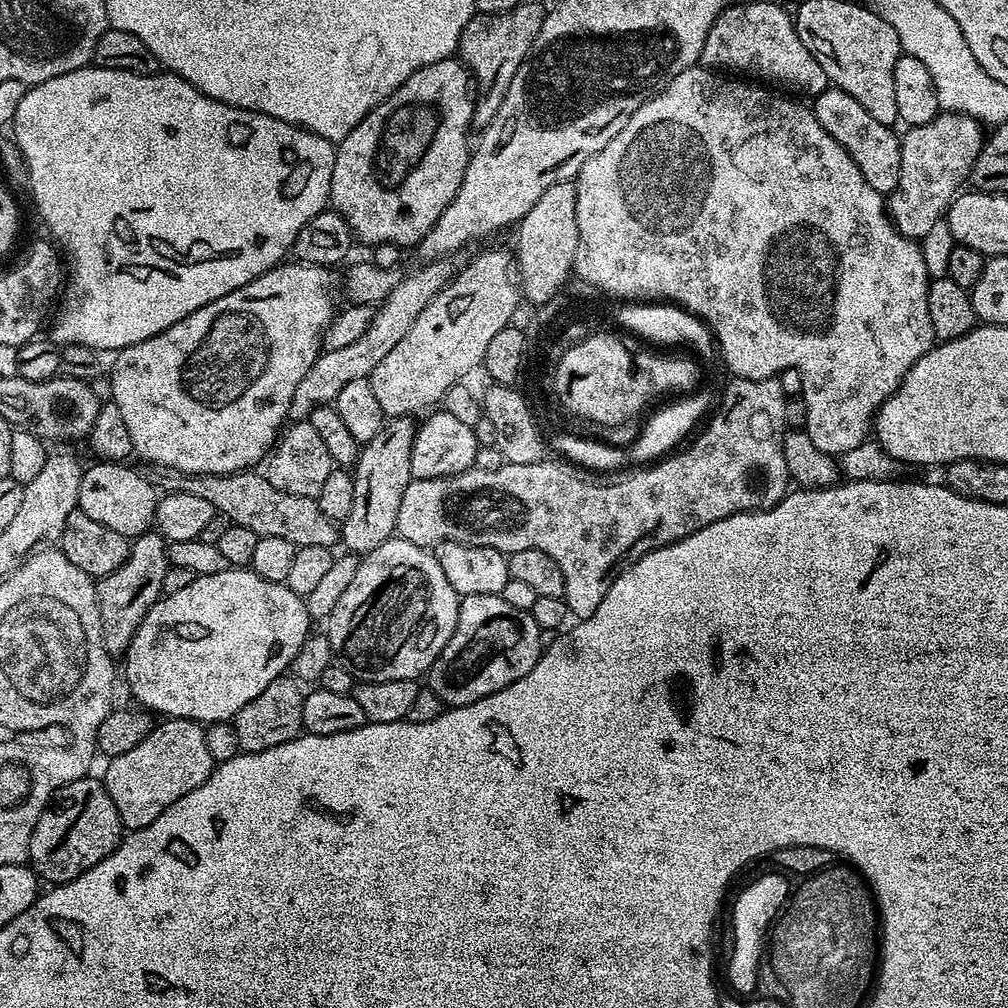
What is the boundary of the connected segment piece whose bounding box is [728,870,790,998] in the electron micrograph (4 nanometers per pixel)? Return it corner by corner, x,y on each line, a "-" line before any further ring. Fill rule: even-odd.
771,871
758,877
753,884
746,885
737,894
736,905
732,908
732,957
728,960
728,980
732,983
731,991
744,998
755,993
752,991
760,980
760,955
766,952
766,933
790,896
790,887
780,877
783,875
779,871

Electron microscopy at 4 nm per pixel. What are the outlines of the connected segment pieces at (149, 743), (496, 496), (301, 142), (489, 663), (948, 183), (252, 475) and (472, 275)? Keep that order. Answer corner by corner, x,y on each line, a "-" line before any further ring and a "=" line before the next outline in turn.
175,718
161,719
134,750
111,757
107,764
102,783
110,794
110,802
114,802
114,810
118,810
121,825
128,830
150,826
162,810
174,806
190,790
198,790
210,778
214,767
206,747
205,729
195,720
=
739,378
731,381
733,384
724,392
724,397
720,400
720,409
711,413
708,425
703,425
704,433
689,446
685,452
677,451
651,466
637,467
637,472
625,471
617,475
617,480
613,484
595,484
592,481
593,473
585,468
577,467
573,463
565,462
563,459
545,458
533,464
510,464
505,462
500,469
495,471
480,470
478,467
467,468
465,472
460,472
457,476
443,476
442,478
430,478
429,480
413,480
406,486
406,494
402,494
402,506
398,506
398,522
396,523
395,535
406,542
414,542
420,548
431,549
437,544
444,543
445,540
456,540
460,544
473,544
483,548
493,548
505,554
511,554
518,550
542,550
542,554
550,554
554,562
562,569
562,578
566,578
566,590
563,598
568,604
568,611
577,621
589,620
598,610
598,602
606,598
606,590
616,581
617,576
628,567
632,561
642,558
646,553
653,552
655,548
661,548
667,544
672,544
676,540
684,540
690,534
718,522
722,518
730,518
734,514
743,512
764,512
772,508
776,503
788,495
790,491
790,477
786,458
784,457
784,434
786,425
786,406
788,400
785,397
779,379
770,380
741,380
=
89,66
70,70
70,74
58,74
58,78
29,87
18,106
18,114
14,114
10,131
28,168
28,188
32,192
32,200
66,261
66,283
59,301
60,313
50,333
52,343
57,346
77,344
117,353
122,348
146,342
146,338
154,338
154,334
162,334
162,330
174,326
174,322
182,322
182,318
194,310
246,286
254,278
276,267
287,257
284,255
292,252
302,226
306,226
310,218
325,211
330,204
331,169
336,157
333,141
261,112
212,100
190,86
190,82
167,70
147,76
=
474,594
461,599
458,626
442,654
426,673
431,688
446,706
457,708
486,698
530,674
540,660
542,633
531,611
515,609
500,594
=
941,111
922,126
911,126
900,136
902,170
898,186
886,196
888,216
906,238
919,242
934,222
945,219
948,206
971,177
978,154
984,149
985,129
973,116
=
149,467
147,478
161,493
181,492
195,494
210,502
214,510
224,516
229,524
246,526
246,530
254,530
256,536
270,538
286,538
286,542
294,542
297,548
306,546
322,546
335,549
340,540
340,528
337,521
326,518
318,506
318,502
311,496
286,494
278,490
268,480
267,475
256,473
256,470
231,472
228,476
218,474
198,474
191,476
173,468
=
480,252
461,272
459,269
426,310
414,318
414,326
406,330
398,346
374,366
370,379
385,417
412,416
439,405
450,386
461,383
471,368
481,367
486,346
498,330
513,323
516,303
521,300
509,253

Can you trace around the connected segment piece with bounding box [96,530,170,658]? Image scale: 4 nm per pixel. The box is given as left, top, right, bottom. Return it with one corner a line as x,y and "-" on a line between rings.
155,530
143,532
131,541
128,560
118,570
96,580
96,597
100,603
100,625
104,648
114,658
125,655
138,630
142,618
153,608
164,592
162,578
166,578
168,563
168,544

